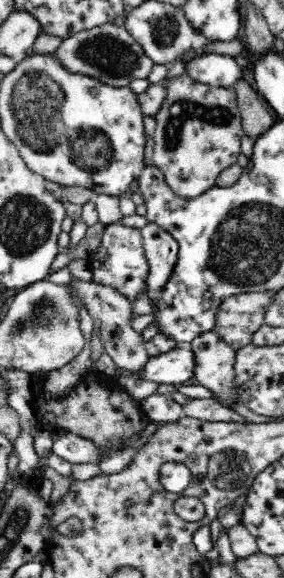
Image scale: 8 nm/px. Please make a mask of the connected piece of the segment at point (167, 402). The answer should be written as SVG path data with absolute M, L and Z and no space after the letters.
M156 391L149 397L140 400L140 402L145 416L158 425L177 422L179 419L186 417L183 406L173 399L171 393L161 395Z

